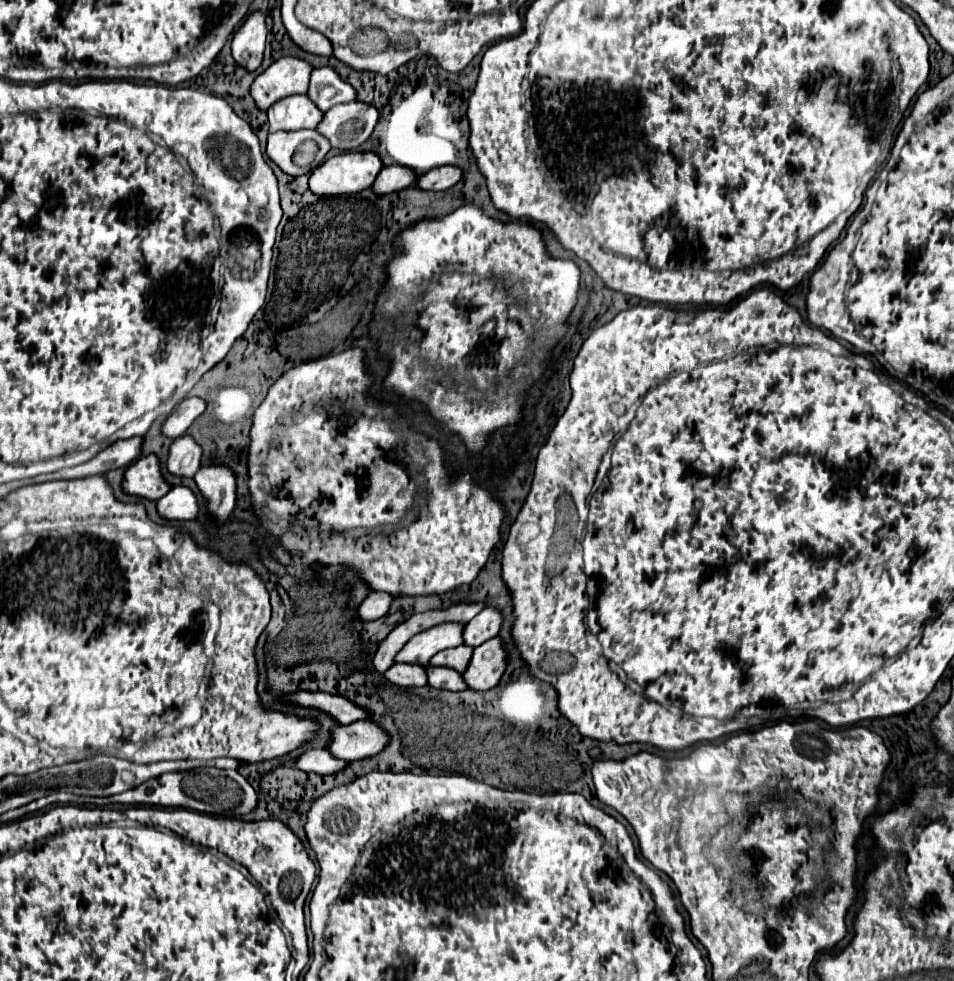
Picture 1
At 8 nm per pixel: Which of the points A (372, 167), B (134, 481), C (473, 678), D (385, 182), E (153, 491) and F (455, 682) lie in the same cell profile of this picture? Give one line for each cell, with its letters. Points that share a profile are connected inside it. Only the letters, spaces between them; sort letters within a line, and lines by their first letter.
A
B E
C
D
F

